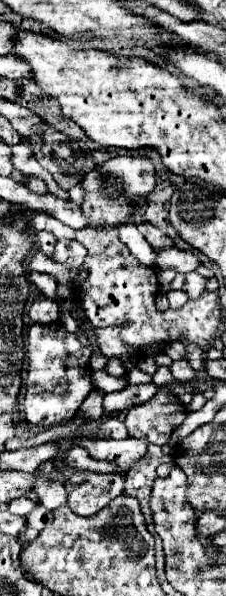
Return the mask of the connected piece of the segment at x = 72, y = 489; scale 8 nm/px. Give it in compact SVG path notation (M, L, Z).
M77 470L67 482L67 506L79 516L93 516L123 492L121 474Z

